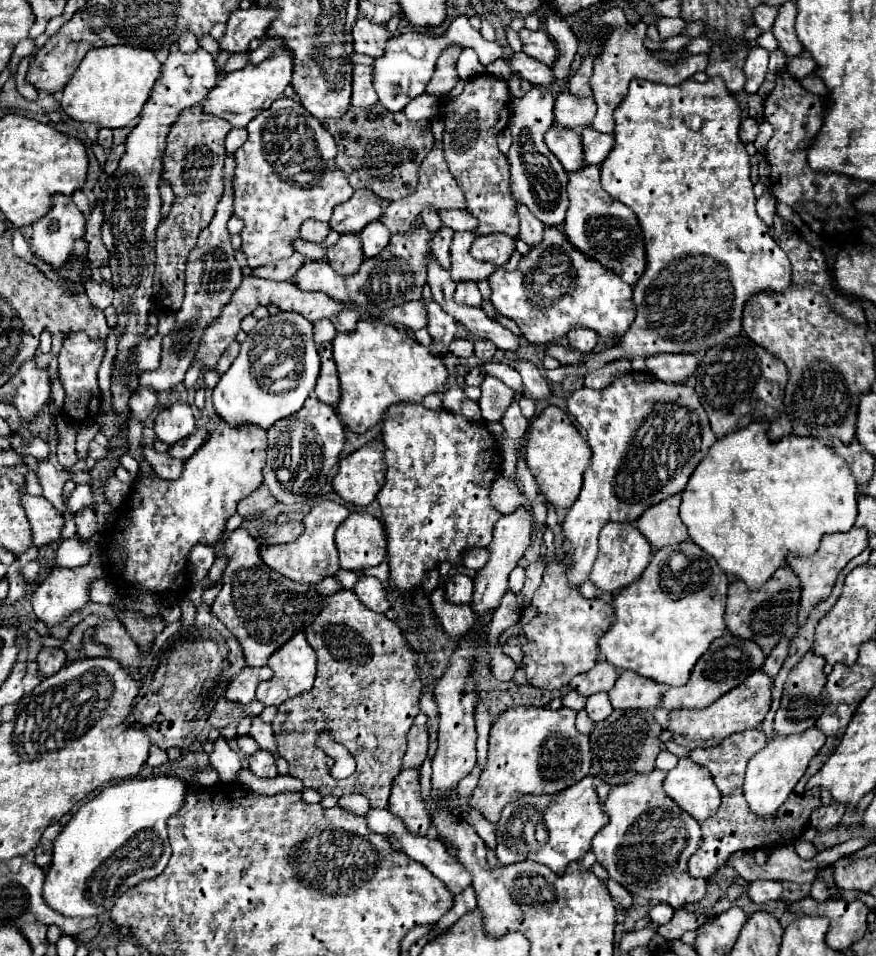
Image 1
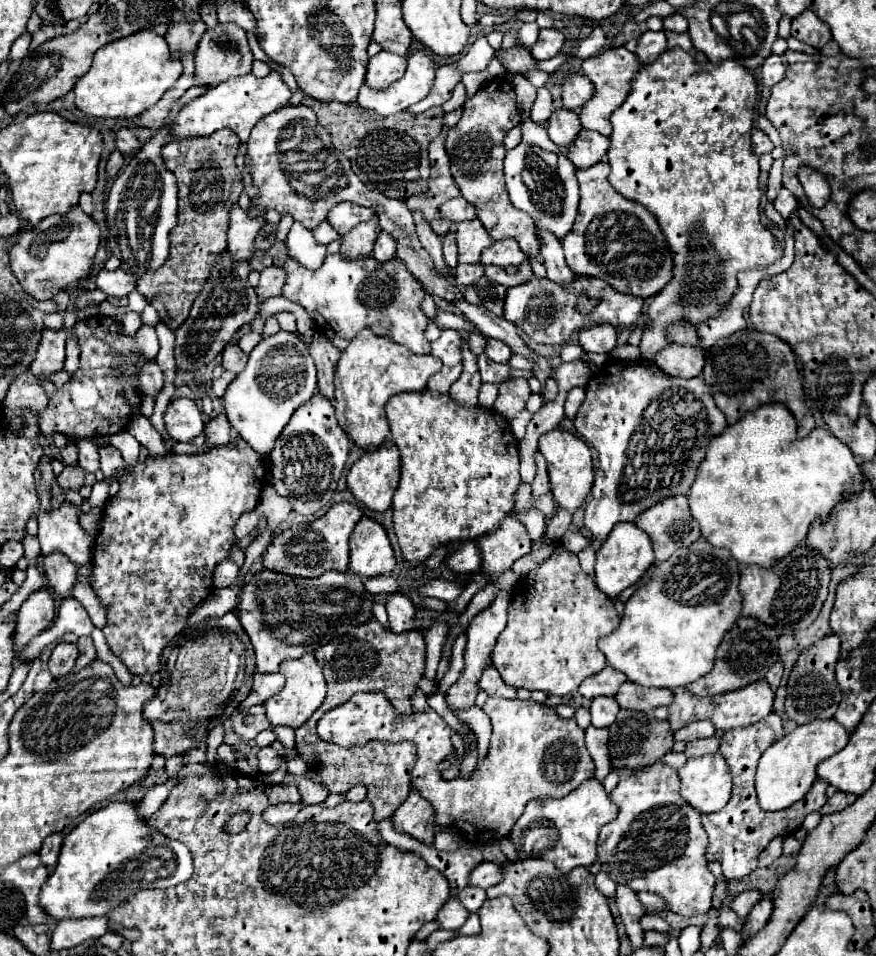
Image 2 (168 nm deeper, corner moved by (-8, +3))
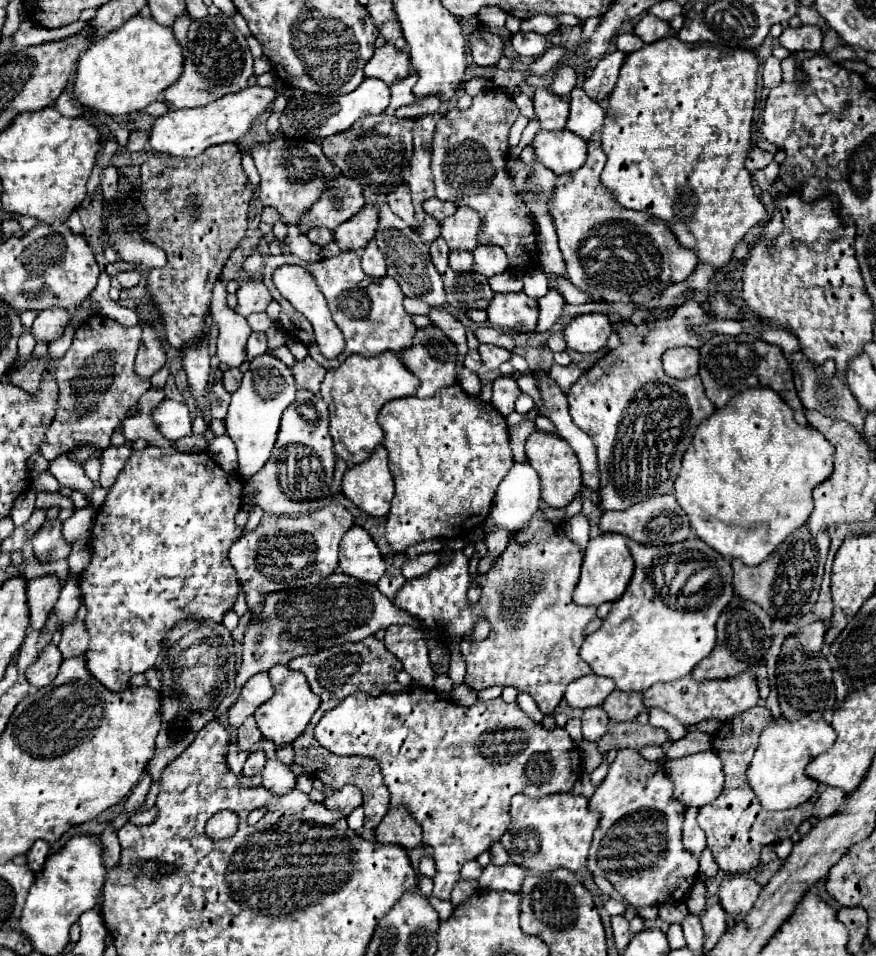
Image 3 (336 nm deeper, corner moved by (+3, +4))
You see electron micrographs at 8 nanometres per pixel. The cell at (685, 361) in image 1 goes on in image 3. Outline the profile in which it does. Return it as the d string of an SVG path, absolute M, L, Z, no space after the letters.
M682 346L682 348L670 348L662 356L664 370L672 378L690 378L698 374L698 362L700 362L700 352L698 348L692 346Z

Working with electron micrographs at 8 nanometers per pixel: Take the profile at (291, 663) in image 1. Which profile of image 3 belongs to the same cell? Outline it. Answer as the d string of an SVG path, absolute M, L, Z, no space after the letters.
M286 664L272 666L268 670L268 674L270 674L270 682L274 686L274 696L256 710L254 718L258 722L258 728L260 728L262 736L266 740L274 742L276 748L282 748L286 744L292 744L296 740L296 736L300 736L304 732L312 714L320 706L320 698L314 696L314 692L308 688L308 682L302 676L302 672L290 670Z

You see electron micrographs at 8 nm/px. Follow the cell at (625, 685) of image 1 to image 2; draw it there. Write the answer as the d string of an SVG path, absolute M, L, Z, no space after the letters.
M625 681L617 695L617 703L621 709L633 709L633 711L653 711L661 705L671 705L673 691L669 689L643 689L641 685L633 685L631 681Z

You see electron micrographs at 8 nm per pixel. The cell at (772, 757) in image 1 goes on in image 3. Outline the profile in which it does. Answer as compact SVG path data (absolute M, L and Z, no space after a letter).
M800 718L796 722L776 720L774 724L768 724L768 728L762 730L758 750L746 774L764 810L798 808L800 804L810 800L812 794L818 790L818 782L806 776L804 770L818 754L826 752L836 742L834 728L824 722L826 720L812 718Z

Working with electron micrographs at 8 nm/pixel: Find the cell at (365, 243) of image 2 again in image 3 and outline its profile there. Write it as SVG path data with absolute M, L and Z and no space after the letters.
M366 204L352 220L346 220L340 224L340 228L334 230L334 240L340 246L340 250L354 250L360 252L376 234L378 224L378 212L372 204Z

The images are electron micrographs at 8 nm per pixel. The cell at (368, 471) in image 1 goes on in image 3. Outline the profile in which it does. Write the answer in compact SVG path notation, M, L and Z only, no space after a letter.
M378 446L366 462L352 466L344 474L342 492L370 516L382 518L390 512L394 480L388 470L388 452L384 446Z

